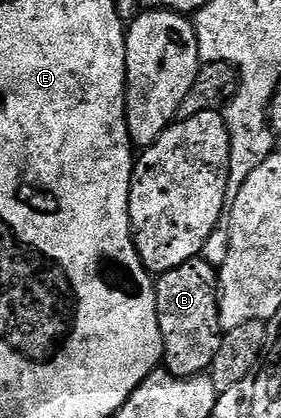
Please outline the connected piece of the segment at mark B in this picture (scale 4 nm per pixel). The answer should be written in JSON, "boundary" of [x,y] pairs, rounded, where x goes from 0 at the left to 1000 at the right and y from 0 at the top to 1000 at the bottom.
{"boundary":[[[722,622],[658,627],[559,667],[544,730],[577,806],[577,864],[587,892],[619,904],[687,904],[744,888],[783,825],[776,696],[765,639]]]}

